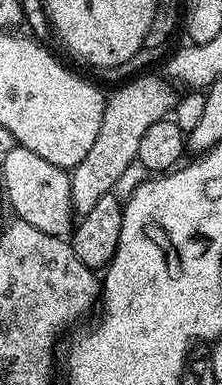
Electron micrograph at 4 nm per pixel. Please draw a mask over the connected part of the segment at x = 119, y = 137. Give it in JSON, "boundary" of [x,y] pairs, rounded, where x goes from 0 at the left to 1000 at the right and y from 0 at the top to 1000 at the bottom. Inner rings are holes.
{"boundary":[[[622,197],[532,221],[514,231],[527,236],[477,252],[464,314],[446,322],[428,374],[410,374],[392,405],[374,405],[374,416],[356,416],[356,426],[324,434],[311,457],[320,519],[351,558],[410,551],[410,538],[441,519],[464,519],[464,509],[523,496],[536,457],[554,457],[572,426],[617,418],[626,361],[662,343],[662,332],[680,332],[680,322],[698,322],[721,306],[766,304],[797,273],[802,236],[779,236],[779,223],[739,200],[653,200],[671,197]]]}

